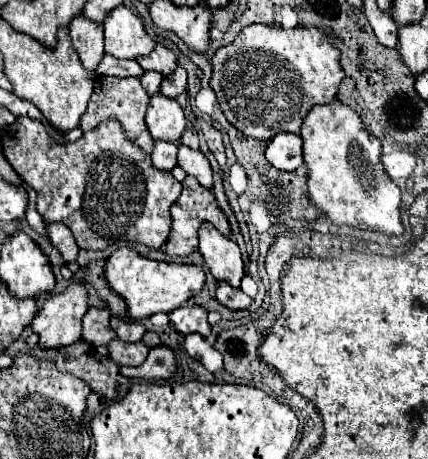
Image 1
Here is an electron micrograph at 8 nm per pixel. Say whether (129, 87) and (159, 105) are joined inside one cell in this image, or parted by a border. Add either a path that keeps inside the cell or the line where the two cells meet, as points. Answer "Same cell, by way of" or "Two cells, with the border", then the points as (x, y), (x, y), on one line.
Two cells, with the border (150, 95), (150, 101), (148, 104), (145, 119), (147, 124), (147, 131), (150, 131), (150, 134), (152, 135), (152, 138), (154, 138), (155, 141)

